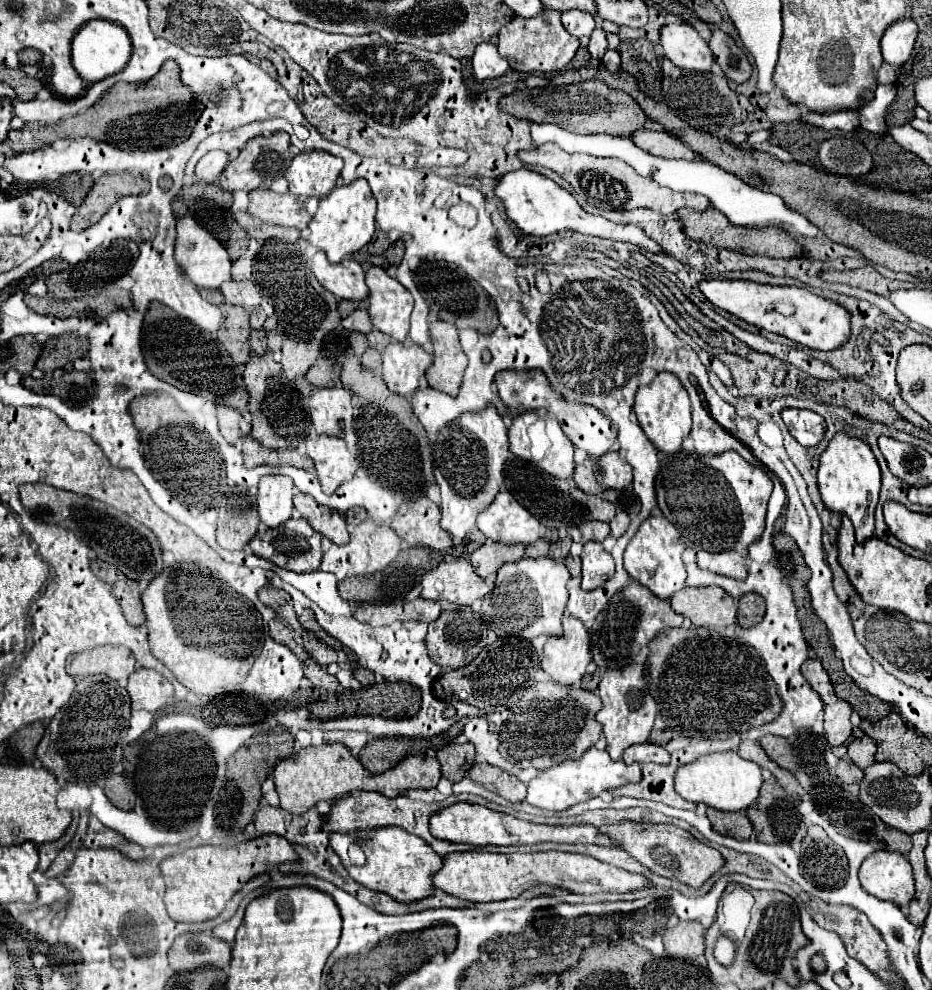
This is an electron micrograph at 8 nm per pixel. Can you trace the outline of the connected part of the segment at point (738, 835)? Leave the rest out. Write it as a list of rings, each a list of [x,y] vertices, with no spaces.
[[[708,809],[708,819],[714,825],[716,833],[730,835],[734,839],[750,839],[752,823],[744,813],[726,813],[718,809]]]

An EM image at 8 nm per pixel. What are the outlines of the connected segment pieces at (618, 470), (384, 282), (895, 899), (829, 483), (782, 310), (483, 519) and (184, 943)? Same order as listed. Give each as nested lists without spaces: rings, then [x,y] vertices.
[[[606,453],[600,459],[586,459],[582,465],[576,465],[572,479],[584,493],[598,495],[608,489],[626,489],[632,483],[632,467],[618,453]]]
[[[370,267],[366,273],[366,285],[370,289],[370,319],[374,329],[390,335],[398,343],[408,337],[408,321],[414,307],[410,291],[380,267]]]
[[[874,851],[860,867],[860,883],[862,887],[884,901],[892,901],[898,907],[908,907],[908,901],[914,897],[914,879],[912,879],[912,865],[902,853],[894,851]]]
[[[836,433],[826,451],[820,455],[818,487],[822,501],[830,511],[848,515],[858,541],[866,541],[874,535],[874,509],[880,493],[880,467],[866,441],[846,433]]]
[[[700,281],[702,295],[716,307],[728,311],[730,315],[744,319],[750,325],[766,329],[770,333],[784,335],[804,347],[834,351],[846,343],[850,337],[850,311],[836,301],[822,299],[800,287],[774,287],[760,285],[754,281]]]
[[[498,493],[494,503],[478,515],[478,529],[496,543],[530,545],[540,539],[540,523],[510,493]]]
[[[184,933],[174,941],[168,959],[174,971],[192,971],[206,965],[222,969],[230,963],[230,945],[204,933]]]

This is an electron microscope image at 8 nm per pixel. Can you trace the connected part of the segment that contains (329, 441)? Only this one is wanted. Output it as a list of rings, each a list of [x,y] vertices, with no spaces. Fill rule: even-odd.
[[[308,437],[306,455],[314,461],[322,491],[326,495],[332,495],[342,483],[350,481],[358,469],[356,457],[348,451],[346,441],[338,437]]]

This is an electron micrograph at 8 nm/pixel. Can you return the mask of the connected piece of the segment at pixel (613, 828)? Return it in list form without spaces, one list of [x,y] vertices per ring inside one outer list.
[[[628,821],[628,823],[600,827],[600,831],[620,841],[620,847],[628,851],[634,859],[638,859],[642,865],[646,865],[650,871],[686,883],[694,889],[700,889],[724,865],[724,857],[716,849],[696,841],[688,831],[674,825],[650,825],[650,823],[644,825],[644,823]]]

